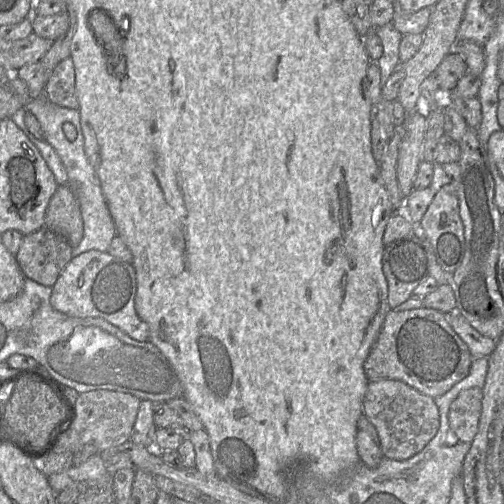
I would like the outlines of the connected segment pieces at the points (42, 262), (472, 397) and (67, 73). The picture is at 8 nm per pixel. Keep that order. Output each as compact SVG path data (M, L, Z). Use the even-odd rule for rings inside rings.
M41 228L23 237L15 257L25 277L52 287L73 258L73 248L59 233Z
M483 388L461 391L451 403L448 413L450 429L460 442L472 443L479 431L483 407Z
M70 56L60 61L51 71L45 97L57 105L78 109L74 64Z

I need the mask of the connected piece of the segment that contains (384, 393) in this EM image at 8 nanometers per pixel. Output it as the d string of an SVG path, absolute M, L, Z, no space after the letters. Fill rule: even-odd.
M399 380L369 381L363 412L378 432L384 457L393 460L407 460L421 452L440 427L439 409L434 398Z

